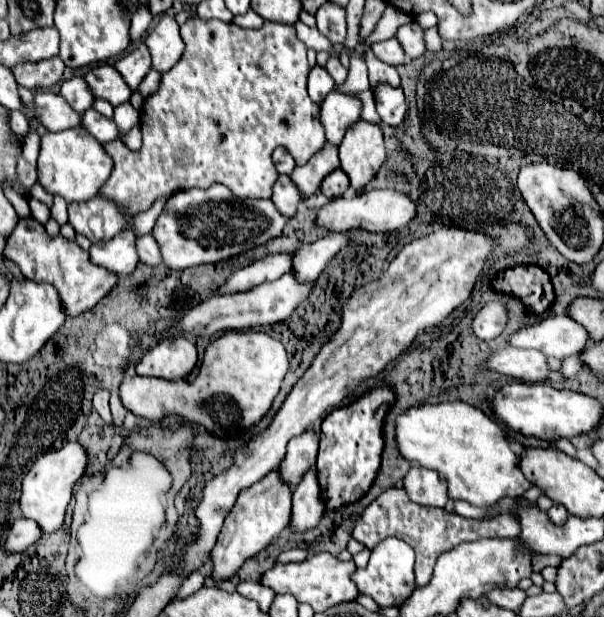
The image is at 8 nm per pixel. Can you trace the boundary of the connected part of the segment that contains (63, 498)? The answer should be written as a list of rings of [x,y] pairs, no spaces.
[[[67,443],[63,449],[51,451],[47,455],[43,455],[39,461],[35,461],[21,485],[19,507],[21,507],[23,517],[39,523],[39,529],[43,533],[57,531],[63,525],[63,515],[71,501],[73,485],[81,479],[85,467],[87,467],[87,457],[79,443]]]

